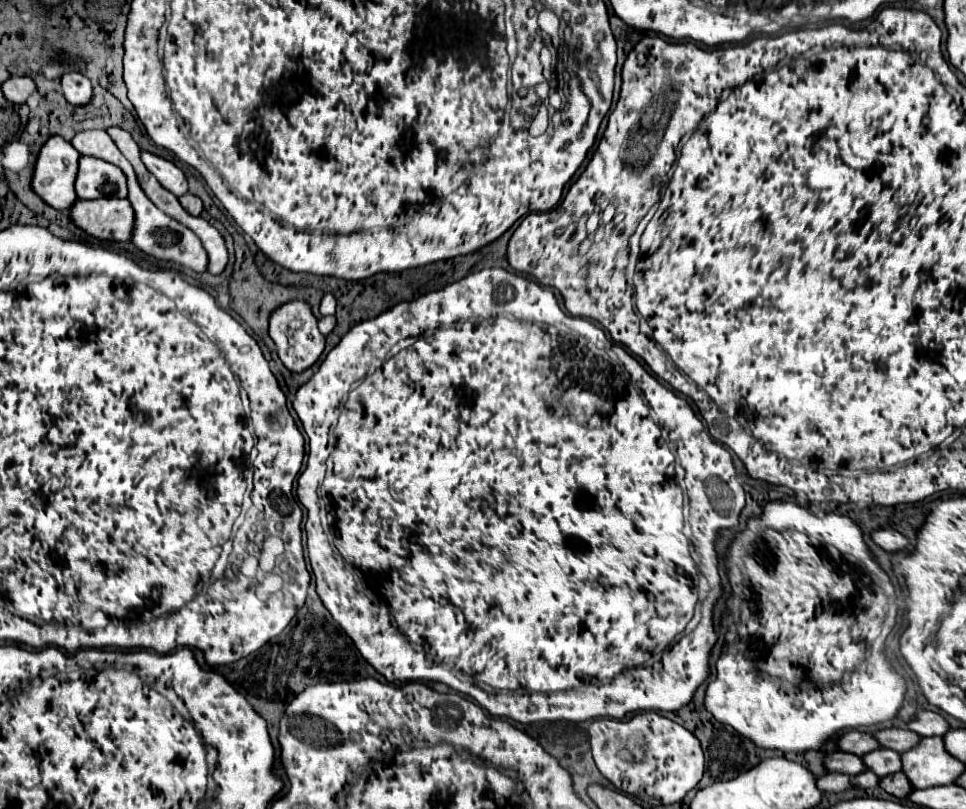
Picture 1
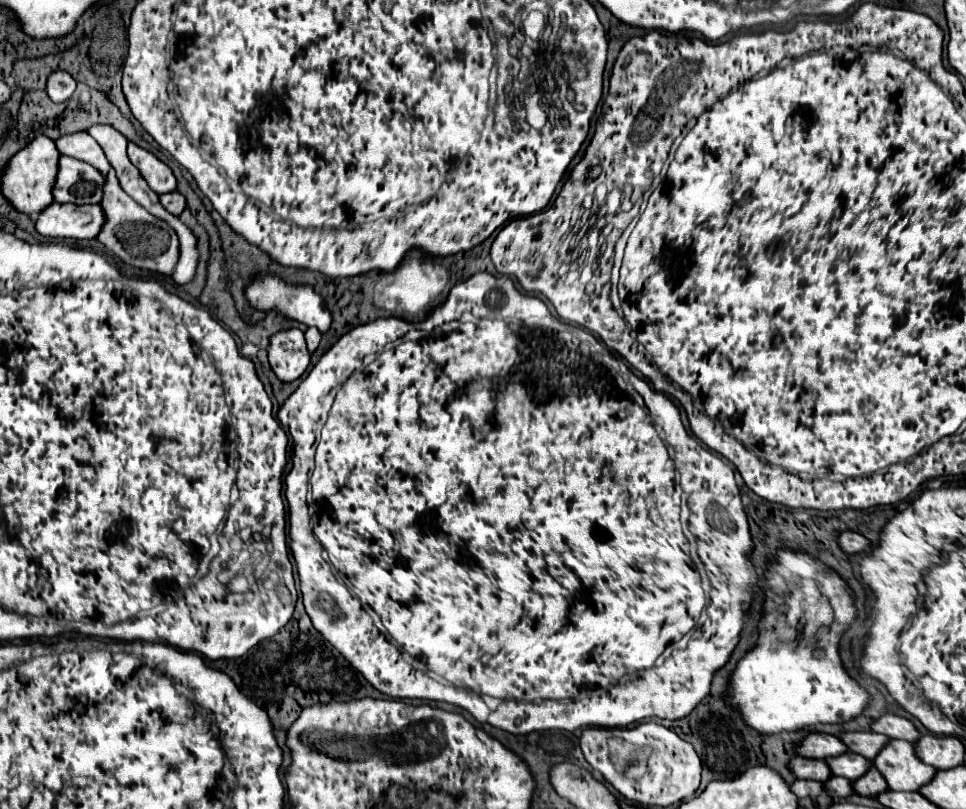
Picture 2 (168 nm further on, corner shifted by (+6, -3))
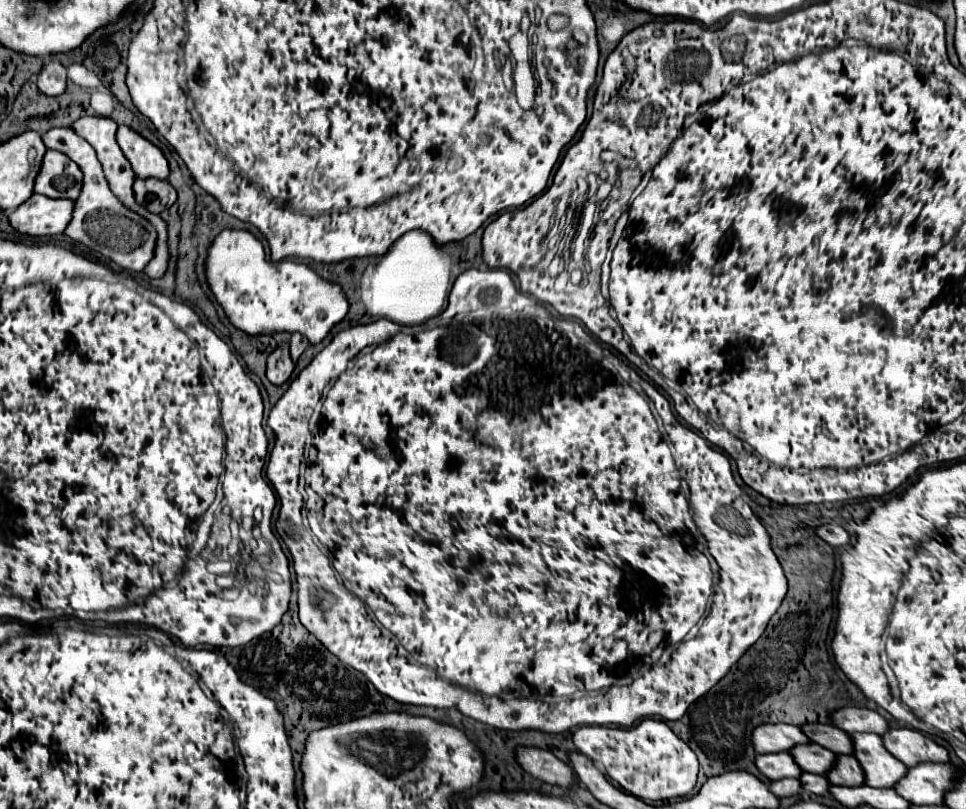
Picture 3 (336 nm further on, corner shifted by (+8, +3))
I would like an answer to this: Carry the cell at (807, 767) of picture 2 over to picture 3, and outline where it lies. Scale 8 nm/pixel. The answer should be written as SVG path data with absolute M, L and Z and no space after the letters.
M768 753L756 757L758 769L772 781L784 779L784 777L798 777L802 769L798 763L794 763L794 757L790 753Z

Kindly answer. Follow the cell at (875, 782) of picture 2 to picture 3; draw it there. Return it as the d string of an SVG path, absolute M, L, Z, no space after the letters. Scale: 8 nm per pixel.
M838 755L834 769L828 771L828 779L832 785L862 785L862 765L854 759L854 755Z

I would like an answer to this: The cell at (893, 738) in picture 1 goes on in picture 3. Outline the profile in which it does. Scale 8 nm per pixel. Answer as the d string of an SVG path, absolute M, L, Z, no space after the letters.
M810 723L810 725L804 725L802 729L814 743L818 743L818 745L822 745L822 747L838 753L838 755L854 753L854 745L850 743L850 733L836 729L834 725Z

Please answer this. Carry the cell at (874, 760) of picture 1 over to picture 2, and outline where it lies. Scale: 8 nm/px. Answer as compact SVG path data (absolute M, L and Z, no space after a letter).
M848 751L844 755L838 755L838 757L826 757L824 761L826 761L832 775L844 777L850 781L854 781L856 777L862 777L868 771L868 767L872 765L872 761L868 761L860 755L848 753Z

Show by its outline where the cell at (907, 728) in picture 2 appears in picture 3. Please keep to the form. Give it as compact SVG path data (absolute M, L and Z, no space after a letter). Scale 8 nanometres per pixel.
M844 707L838 709L832 715L832 725L848 731L848 733L856 733L856 731L868 731L868 733L878 733L884 735L884 731L890 729L888 721L872 709L866 707Z

